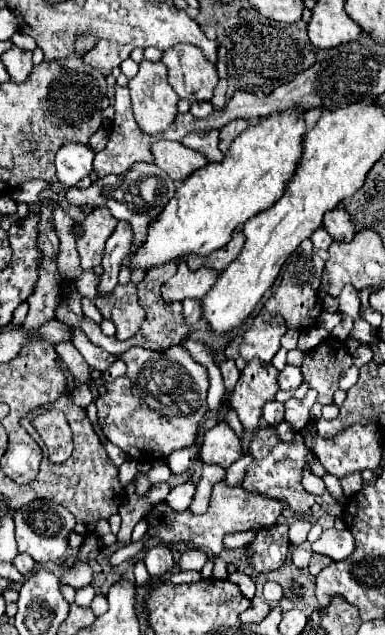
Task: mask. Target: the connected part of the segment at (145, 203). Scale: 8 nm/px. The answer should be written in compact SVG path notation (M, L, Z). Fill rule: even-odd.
M137 162L133 164L125 174L111 174L105 178L95 180L89 188L67 188L67 202L71 206L93 206L93 208L109 208L111 214L117 220L127 220L135 232L133 238L133 246L139 246L145 240L147 234L147 226L151 220L155 220L159 216L159 212L165 208L165 202L169 202L175 194L175 182L155 164L145 164L145 162Z

